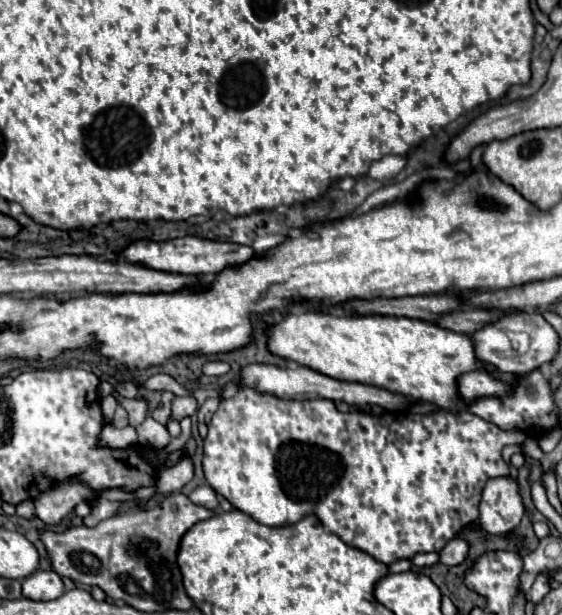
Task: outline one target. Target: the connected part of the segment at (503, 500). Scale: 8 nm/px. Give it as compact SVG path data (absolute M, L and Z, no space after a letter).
M514 477L488 479L480 501L480 525L490 535L502 535L520 525L524 503Z

